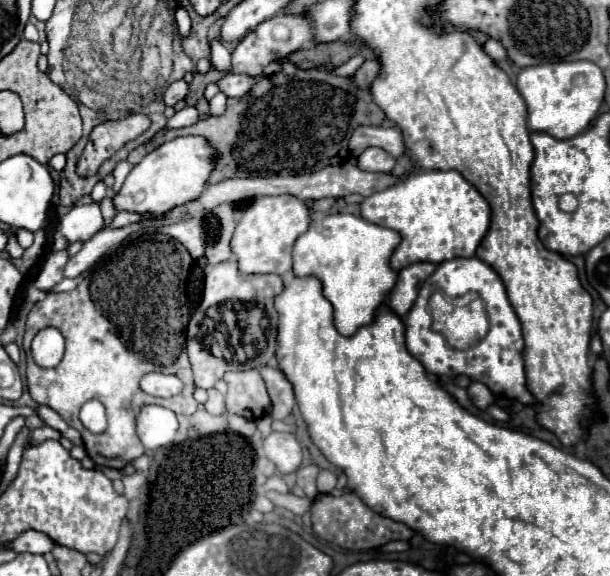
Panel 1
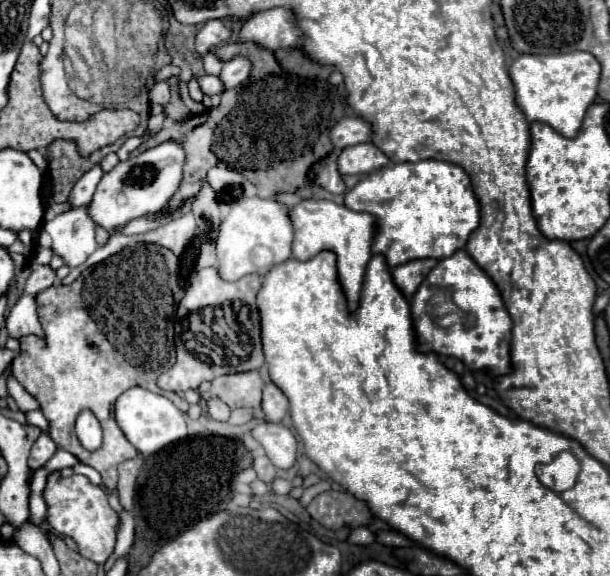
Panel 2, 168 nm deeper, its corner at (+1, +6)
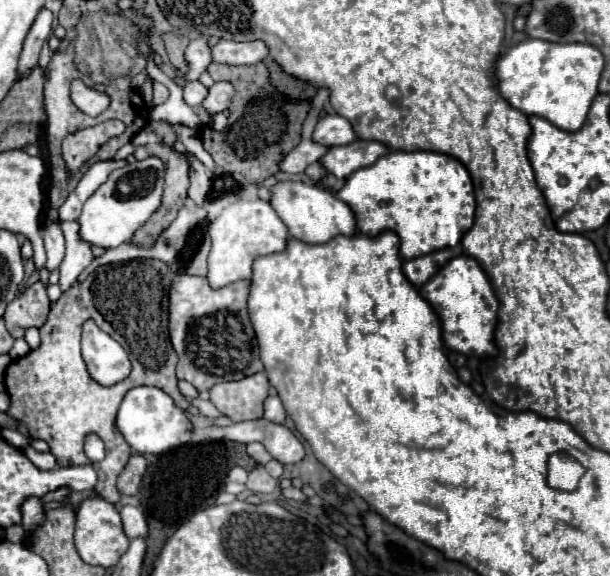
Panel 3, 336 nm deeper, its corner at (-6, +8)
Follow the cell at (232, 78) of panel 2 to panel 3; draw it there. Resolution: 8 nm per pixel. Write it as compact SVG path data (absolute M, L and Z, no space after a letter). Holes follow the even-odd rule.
M216 82L210 90L206 100L202 102L202 108L206 110L206 114L214 116L218 112L226 112L230 106L230 100L234 96L234 88L230 88L230 84L226 82Z

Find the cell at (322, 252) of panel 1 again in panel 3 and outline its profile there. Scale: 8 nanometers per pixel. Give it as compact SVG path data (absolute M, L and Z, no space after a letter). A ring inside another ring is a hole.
M276 182L270 188L270 204L280 216L280 220L288 226L290 236L298 240L306 240L308 244L324 244L332 240L336 234L350 234L356 230L354 216L350 216L350 208L342 204L334 194L324 188L304 184L304 182Z

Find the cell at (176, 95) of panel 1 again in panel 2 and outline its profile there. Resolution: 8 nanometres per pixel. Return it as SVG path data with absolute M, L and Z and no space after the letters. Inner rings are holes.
M163 80L163 82L157 82L155 86L153 86L153 90L149 92L149 98L151 98L151 102L155 102L155 104L167 104L169 102L169 98L171 98L171 90L169 90L169 84Z

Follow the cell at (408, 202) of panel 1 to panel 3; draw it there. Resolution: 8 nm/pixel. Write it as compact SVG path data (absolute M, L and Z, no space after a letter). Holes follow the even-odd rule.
M388 152L372 166L348 176L336 196L350 206L360 232L368 236L384 230L398 232L404 260L458 246L466 228L474 224L474 186L470 174L458 160L438 152Z

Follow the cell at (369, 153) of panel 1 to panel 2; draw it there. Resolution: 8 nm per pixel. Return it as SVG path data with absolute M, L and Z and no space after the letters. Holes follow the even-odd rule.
M371 142L349 146L341 152L337 164L341 174L361 174L361 172L373 172L383 168L389 162L389 158Z

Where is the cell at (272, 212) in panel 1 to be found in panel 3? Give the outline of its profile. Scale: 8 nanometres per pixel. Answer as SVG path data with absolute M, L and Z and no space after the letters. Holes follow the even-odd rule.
M256 198L256 200L238 200L234 204L230 204L214 222L210 222L208 226L208 236L212 240L212 248L208 254L208 282L210 288L222 288L228 286L232 282L238 280L248 280L250 272L252 272L252 262L256 260L256 256L266 256L272 252L282 252L286 248L286 240L288 240L288 228L282 224L282 220L278 218L278 214L272 210L270 212L270 204Z

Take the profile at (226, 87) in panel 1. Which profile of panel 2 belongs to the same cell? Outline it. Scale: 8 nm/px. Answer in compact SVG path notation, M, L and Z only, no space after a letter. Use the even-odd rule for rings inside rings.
M203 74L203 76L199 76L199 82L201 82L201 90L203 90L203 94L207 94L207 96L225 92L225 86L223 86L223 82L221 82L219 76Z

